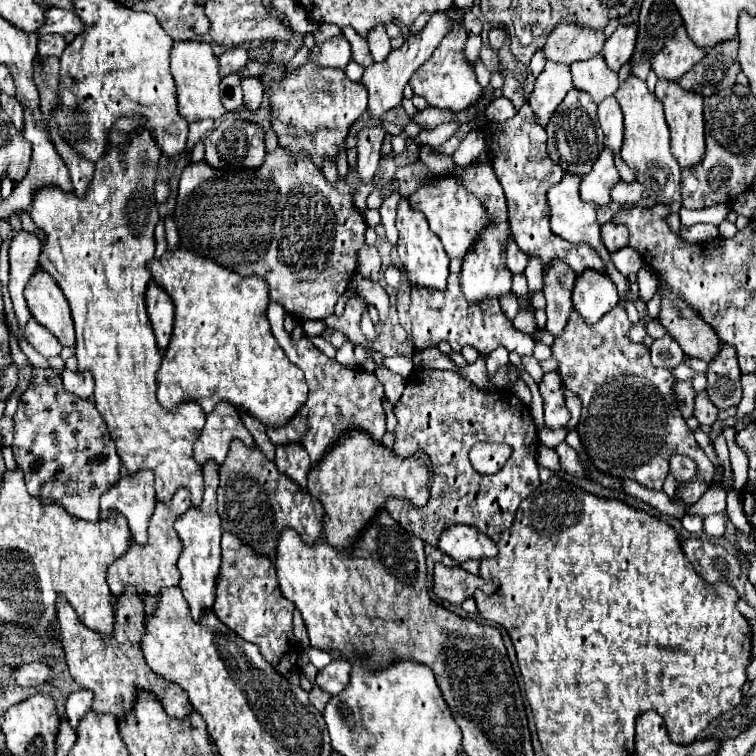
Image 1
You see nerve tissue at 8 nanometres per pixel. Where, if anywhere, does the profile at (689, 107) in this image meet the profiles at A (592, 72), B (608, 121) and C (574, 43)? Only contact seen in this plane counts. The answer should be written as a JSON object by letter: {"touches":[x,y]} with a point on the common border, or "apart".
{"A":"apart","B":"apart","C":"apart"}

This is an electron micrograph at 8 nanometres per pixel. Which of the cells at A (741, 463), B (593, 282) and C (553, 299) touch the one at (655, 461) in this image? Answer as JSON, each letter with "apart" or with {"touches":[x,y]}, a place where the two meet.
{"A":"apart","B":{"touches":[598,319]},"C":{"touches":[564,325]}}

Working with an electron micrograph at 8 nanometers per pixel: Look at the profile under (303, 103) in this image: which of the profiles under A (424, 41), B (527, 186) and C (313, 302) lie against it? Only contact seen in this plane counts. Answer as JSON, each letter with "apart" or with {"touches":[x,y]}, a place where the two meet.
{"A":{"touches":[367,93]},"B":"apart","C":{"touches":[288,150]}}

